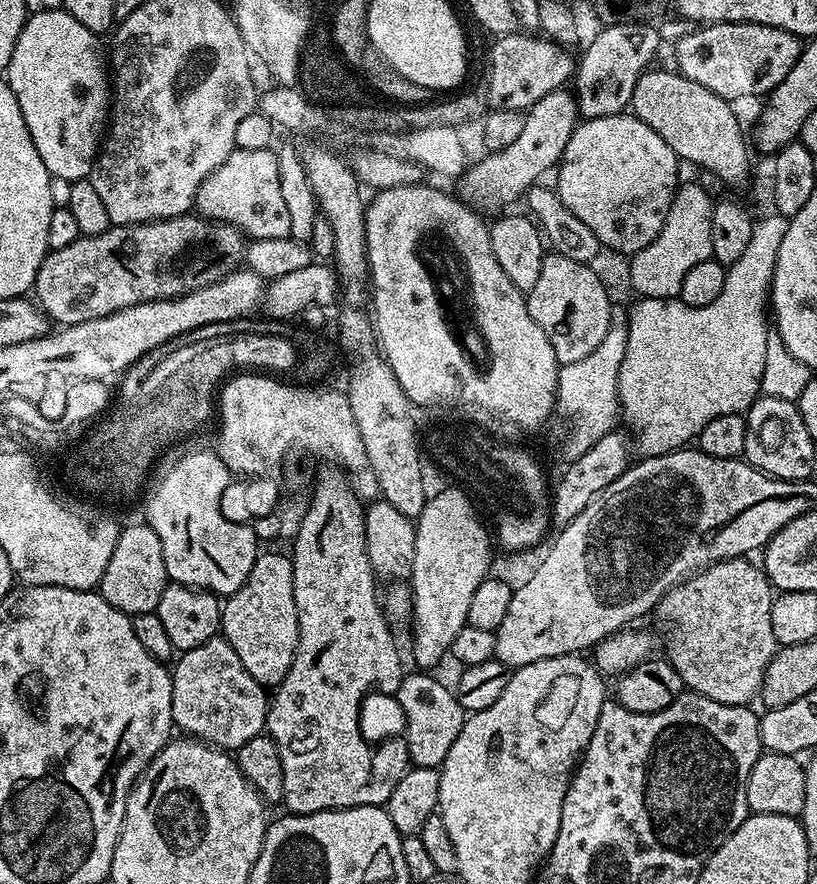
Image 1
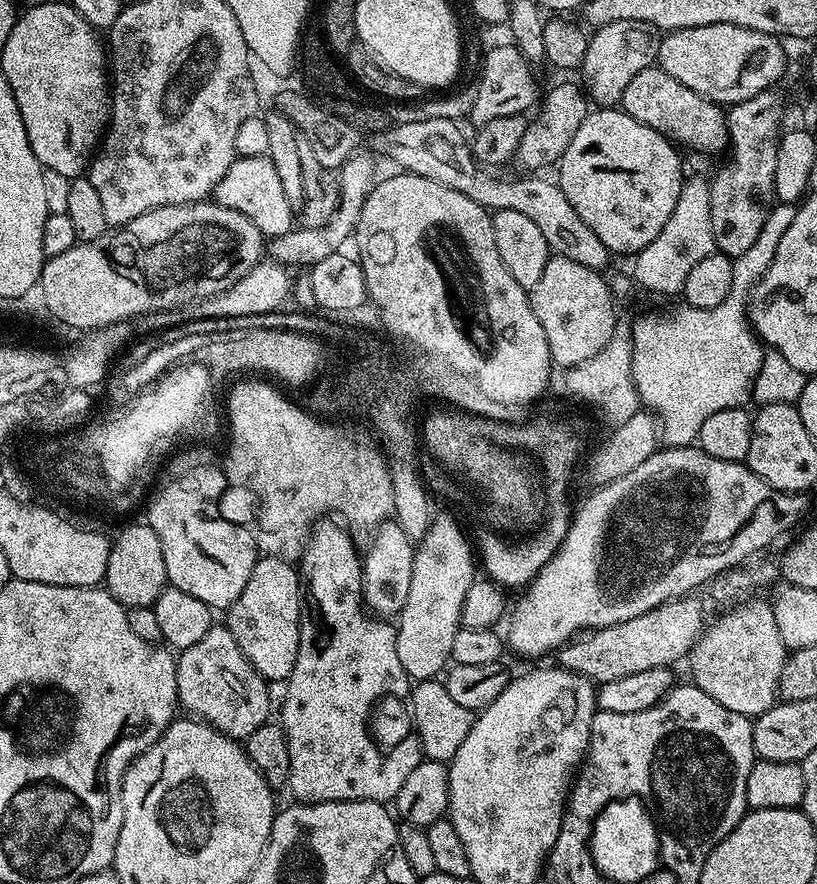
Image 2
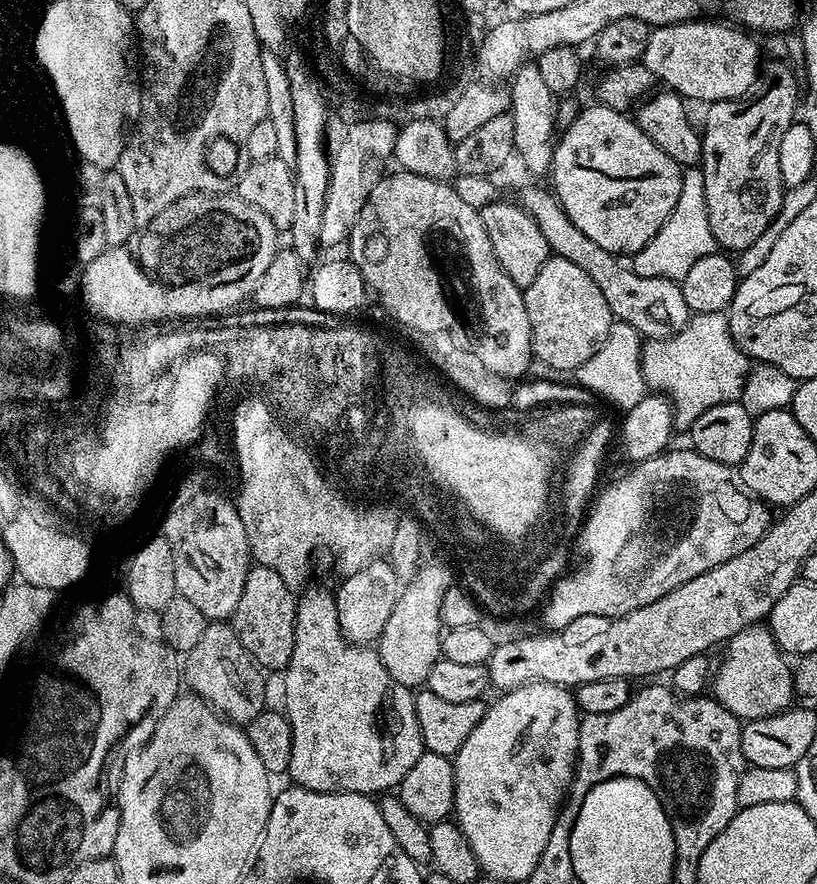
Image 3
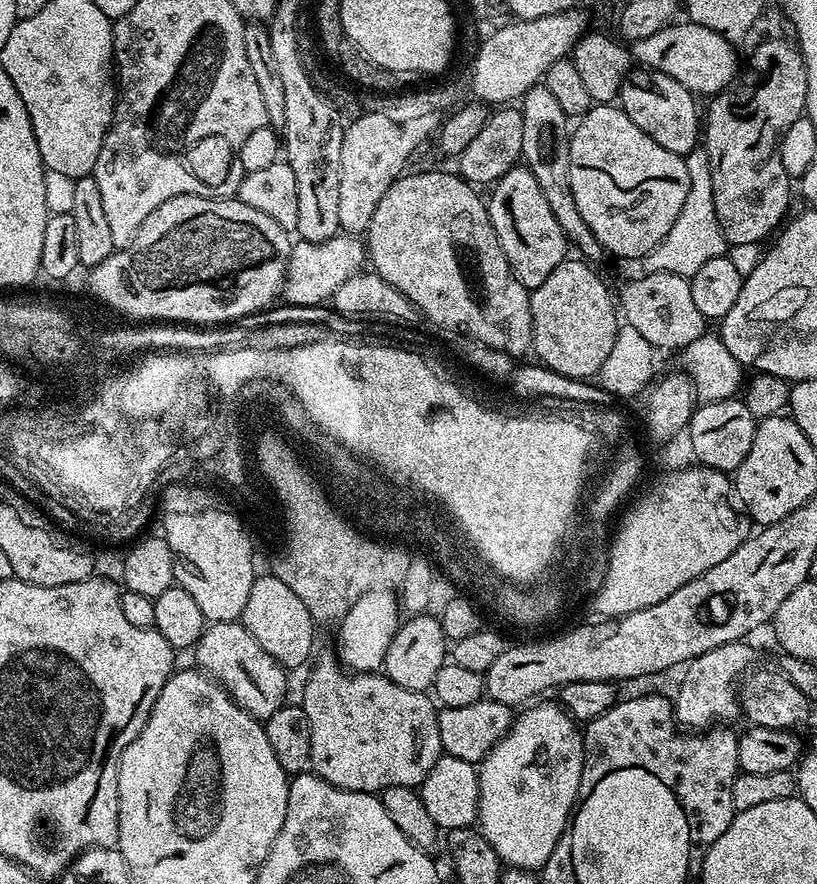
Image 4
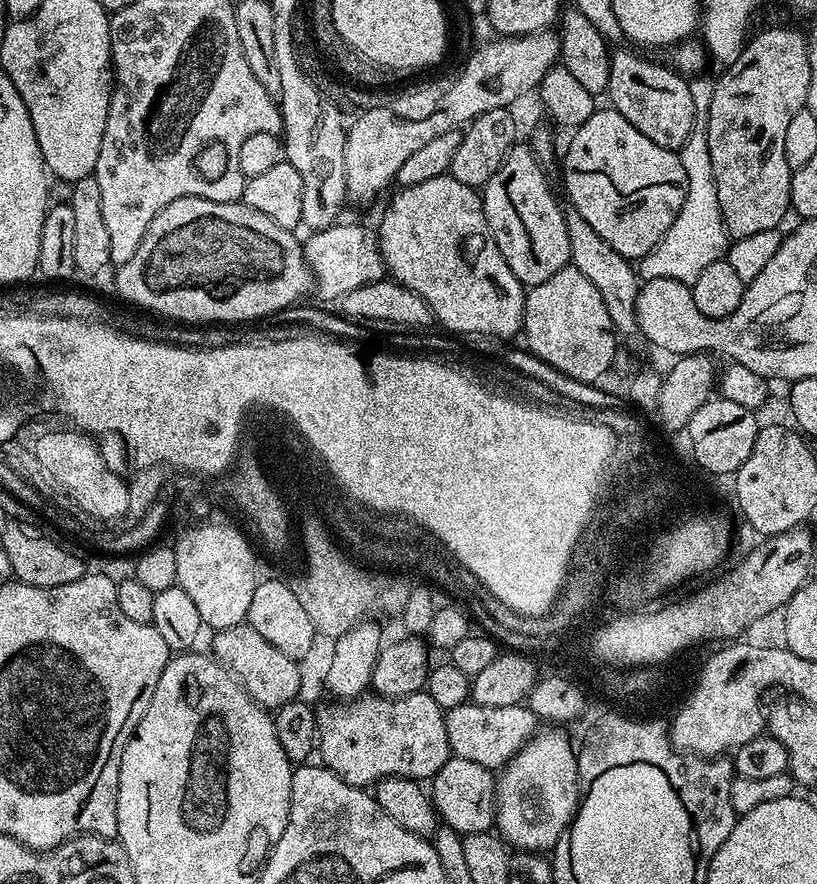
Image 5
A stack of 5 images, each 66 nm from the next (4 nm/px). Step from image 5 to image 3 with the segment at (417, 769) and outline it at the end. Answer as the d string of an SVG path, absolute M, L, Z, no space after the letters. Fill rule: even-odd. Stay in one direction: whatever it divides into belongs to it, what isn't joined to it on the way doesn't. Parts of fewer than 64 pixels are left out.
M312 588L305 596L301 595L296 607L296 618L298 627L296 629L296 655L292 657L291 664L286 669L288 675L288 708L286 715L292 724L292 766L290 776L296 779L295 783L302 788L309 788L311 792L353 792L363 796L372 796L373 794L384 794L389 790L395 789L400 781L412 771L412 767L418 763L421 756L426 751L425 742L421 736L420 722L416 717L416 705L414 696L409 689L403 686L394 687L394 681L388 672L384 657L379 651L371 652L373 649L368 646L361 646L353 642L346 635L342 627L341 609L338 607L338 600L331 596L324 588ZM393 688L392 700L396 703L396 733L393 734L390 729L384 725L384 703L388 700L388 691Z

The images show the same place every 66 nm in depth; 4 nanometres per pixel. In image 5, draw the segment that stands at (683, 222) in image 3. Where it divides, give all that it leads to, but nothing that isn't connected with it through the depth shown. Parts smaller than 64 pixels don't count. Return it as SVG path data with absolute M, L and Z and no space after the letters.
M700 74L688 80L691 101L694 102L693 129L678 155L682 162L682 170L686 170L686 202L682 202L682 210L678 210L678 218L674 218L670 230L658 242L654 250L650 250L638 261L638 276L641 281L654 278L672 278L691 286L710 266L710 262L725 259L730 237L724 219L722 206L718 206L718 186L714 182L714 166L710 166L710 142L708 141L708 119L710 118L710 98L714 94L716 80L708 74Z

